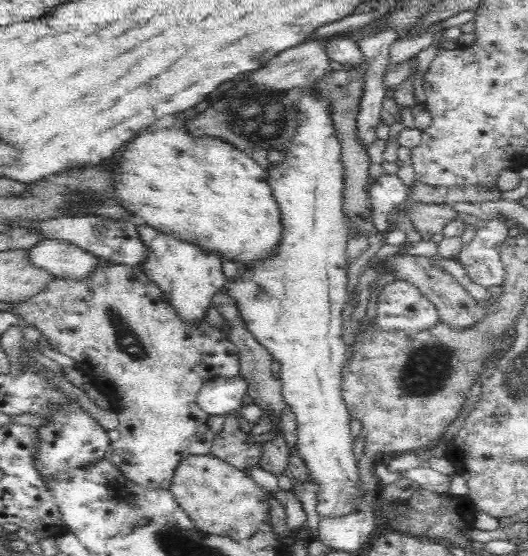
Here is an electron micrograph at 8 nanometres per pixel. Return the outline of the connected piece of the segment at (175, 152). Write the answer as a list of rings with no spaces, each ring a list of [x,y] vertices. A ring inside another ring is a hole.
[[[178,123],[146,131],[126,145],[111,173],[114,174],[113,195],[139,222],[175,238],[200,244],[208,252],[216,250],[239,265],[259,260],[271,252],[279,240],[280,212],[268,188],[267,174],[252,155],[220,137],[194,137],[186,125],[182,127]]]

